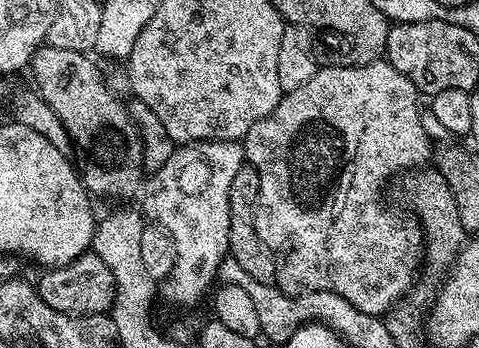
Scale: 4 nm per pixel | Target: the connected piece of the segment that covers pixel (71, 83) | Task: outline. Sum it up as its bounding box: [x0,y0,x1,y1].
[30,45,146,199]

